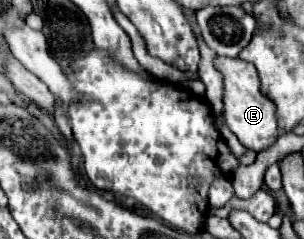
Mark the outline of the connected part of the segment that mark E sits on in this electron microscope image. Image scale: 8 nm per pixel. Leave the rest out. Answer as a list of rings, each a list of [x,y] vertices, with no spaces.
[[[218,56],[214,64],[224,74],[224,118],[228,128],[238,136],[238,140],[248,150],[262,152],[270,148],[278,140],[280,128],[274,112],[276,110],[274,102],[260,90],[258,70],[252,64],[246,64],[244,60],[226,58],[226,56]]]

